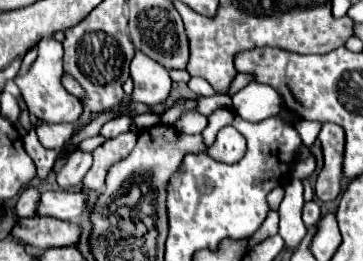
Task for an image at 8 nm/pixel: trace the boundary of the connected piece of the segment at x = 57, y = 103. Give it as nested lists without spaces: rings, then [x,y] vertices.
[[[42,38],[36,44],[38,58],[30,66],[26,76],[16,76],[16,84],[20,88],[20,94],[24,96],[30,114],[34,114],[38,120],[48,124],[64,124],[64,122],[76,122],[82,114],[82,104],[76,96],[66,92],[62,86],[62,44],[54,38]]]

